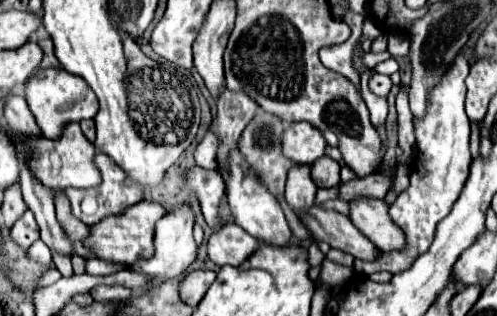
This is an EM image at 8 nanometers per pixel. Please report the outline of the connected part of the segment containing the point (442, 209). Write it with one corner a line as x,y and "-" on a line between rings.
460,53
454,59
450,71
442,77
442,81
430,93
430,107
428,107
426,117
422,121
414,121
418,152
416,165
410,173
408,189
402,191
396,197
396,201
390,205
390,217
404,231
408,249
396,251
396,253
384,253
374,263
356,259
354,269
358,273
362,273
362,275
370,275
376,271
400,273
400,271
408,269
418,255
428,251
434,231
436,231
436,225
450,213
452,205
460,197
462,187
468,177
470,163
472,163
470,151
468,151
470,121
464,111
464,95
466,95
464,79
468,77
468,71
470,71
470,65
468,65
464,53

